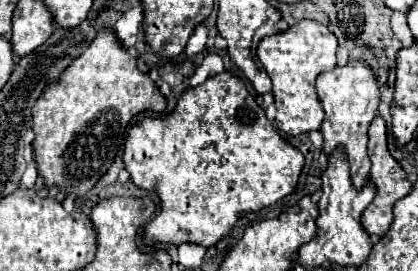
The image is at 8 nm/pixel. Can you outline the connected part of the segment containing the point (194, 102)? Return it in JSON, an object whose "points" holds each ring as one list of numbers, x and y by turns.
{"points":[[221,72,195,88,187,88,171,114,141,118,129,130,123,162,137,186,157,190,161,198,159,214,149,222,149,226,145,226,145,242,149,246,157,242,193,242,209,248,235,226,241,214,257,212,289,196,299,180,305,156,293,148,277,132,277,128,273,128,265,116,265,110,247,92,245,84,229,72]]}

